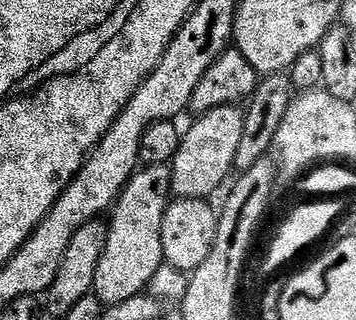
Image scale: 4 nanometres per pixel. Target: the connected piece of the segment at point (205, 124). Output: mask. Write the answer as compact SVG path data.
M233 105L216 107L201 114L190 130L181 134L179 149L170 165L170 188L175 198L213 198L213 193L226 181L234 161L239 160L238 148L244 134L243 110Z

